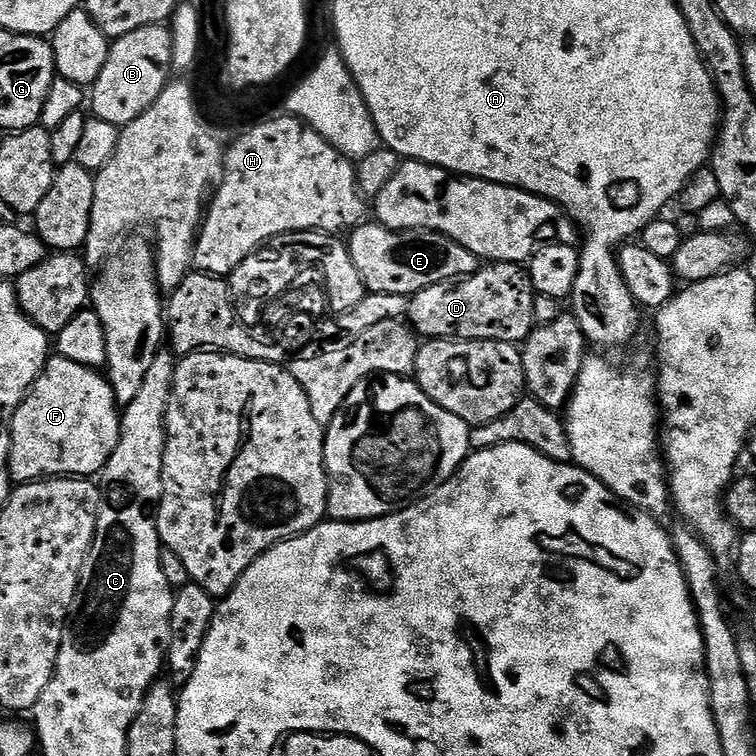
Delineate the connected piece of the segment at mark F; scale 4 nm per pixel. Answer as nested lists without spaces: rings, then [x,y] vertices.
[[[53,355],[14,414],[10,446],[13,481],[95,477],[118,446],[121,415],[107,375]]]

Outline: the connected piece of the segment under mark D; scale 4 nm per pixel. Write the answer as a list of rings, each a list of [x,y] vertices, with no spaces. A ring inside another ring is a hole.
[[[489,263],[473,276],[438,282],[415,292],[408,301],[409,324],[428,340],[493,340],[519,345],[537,327],[538,293],[519,264]]]

